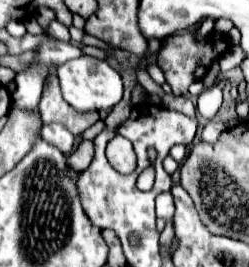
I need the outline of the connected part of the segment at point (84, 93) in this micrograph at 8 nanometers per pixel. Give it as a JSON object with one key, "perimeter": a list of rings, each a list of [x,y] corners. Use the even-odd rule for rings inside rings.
{"perimeter":[[[81,56],[77,60],[69,60],[57,68],[57,76],[61,82],[63,100],[73,106],[77,112],[91,112],[91,110],[111,110],[123,98],[123,82],[117,70],[113,70],[105,60],[97,60],[93,56]]]}

